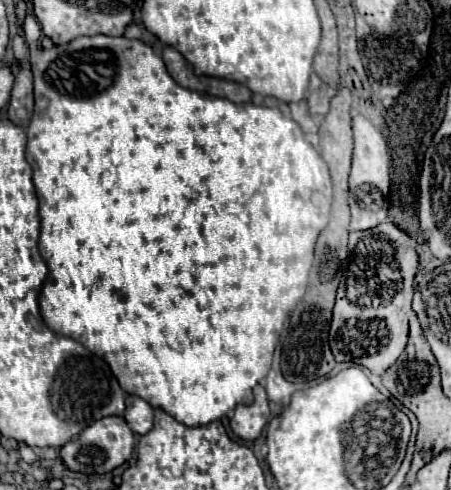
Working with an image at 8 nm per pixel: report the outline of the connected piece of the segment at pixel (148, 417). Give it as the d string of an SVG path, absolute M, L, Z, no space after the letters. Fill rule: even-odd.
M128 395L124 419L130 425L130 429L134 429L134 433L146 435L154 425L154 411L144 399L136 395Z

